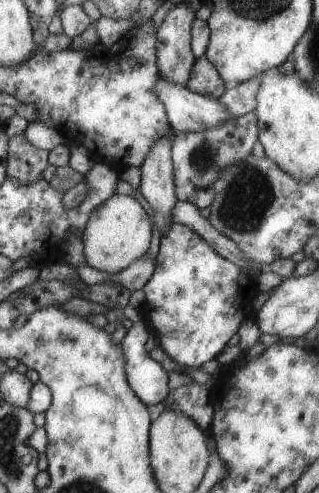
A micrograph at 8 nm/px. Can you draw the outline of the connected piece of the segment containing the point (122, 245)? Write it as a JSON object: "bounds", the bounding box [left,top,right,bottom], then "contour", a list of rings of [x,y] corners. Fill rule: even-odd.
{"bounds":[82,194,152,274],"contour":[[[113,194],[91,210],[82,231],[82,250],[90,268],[116,274],[147,252],[151,239],[152,222],[134,197]]]}

